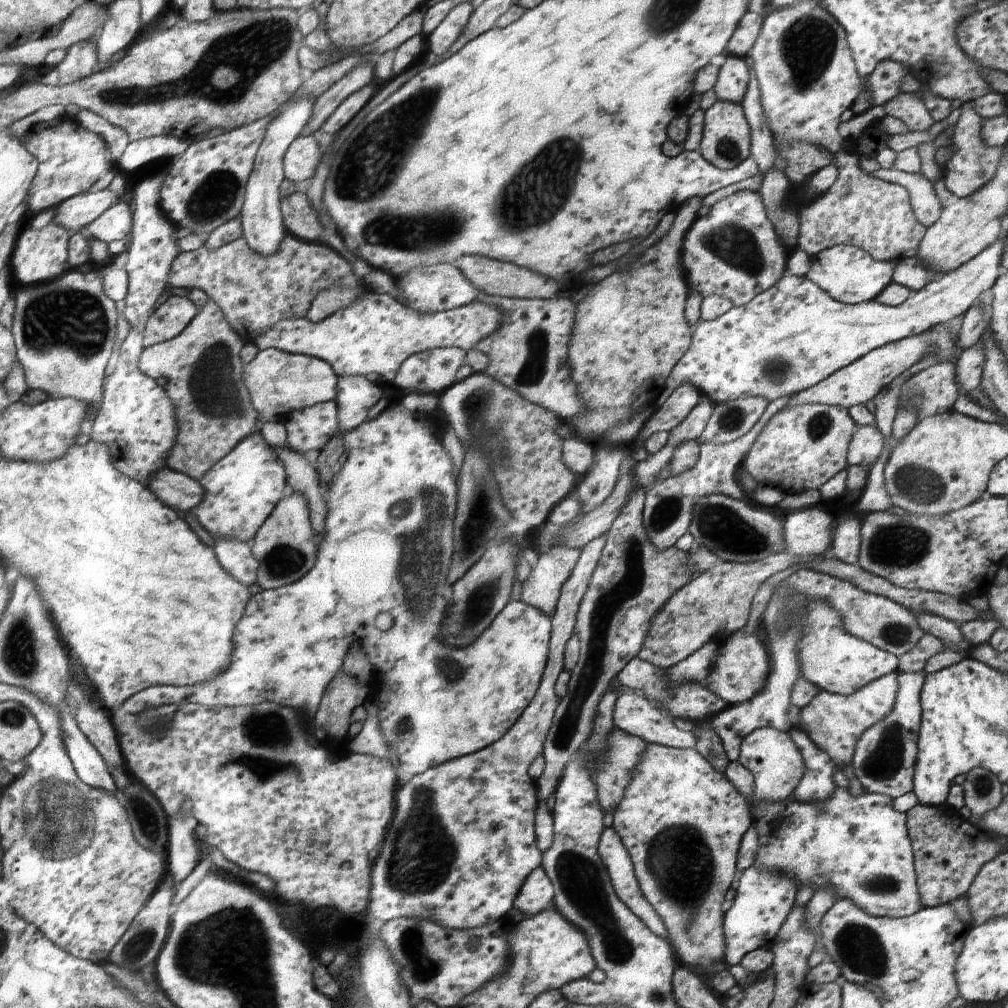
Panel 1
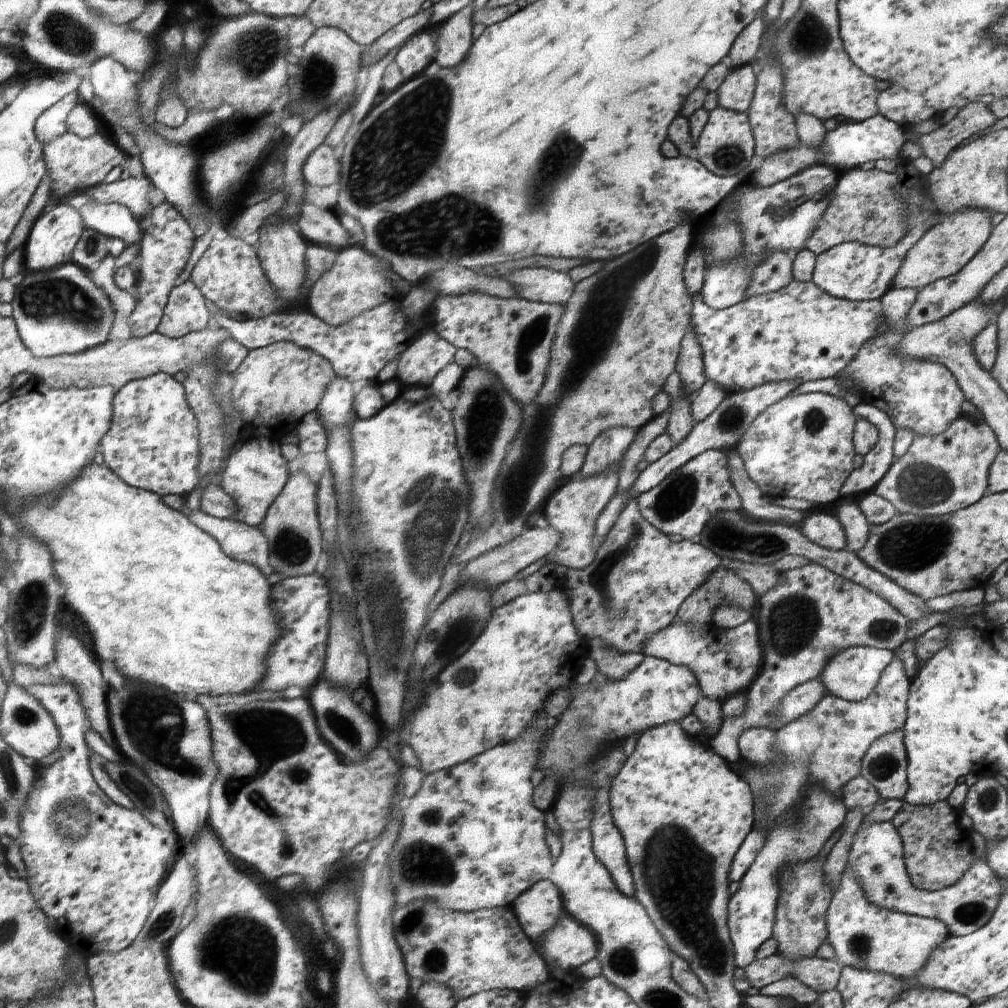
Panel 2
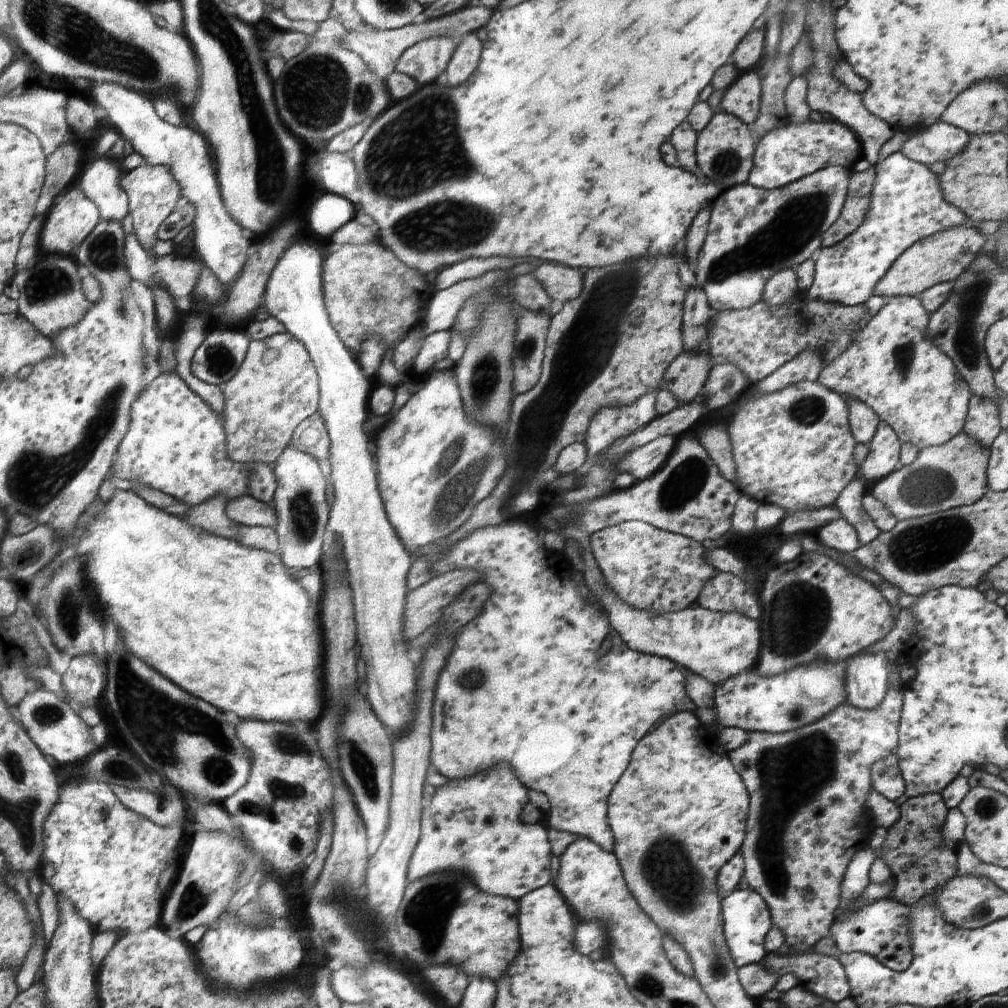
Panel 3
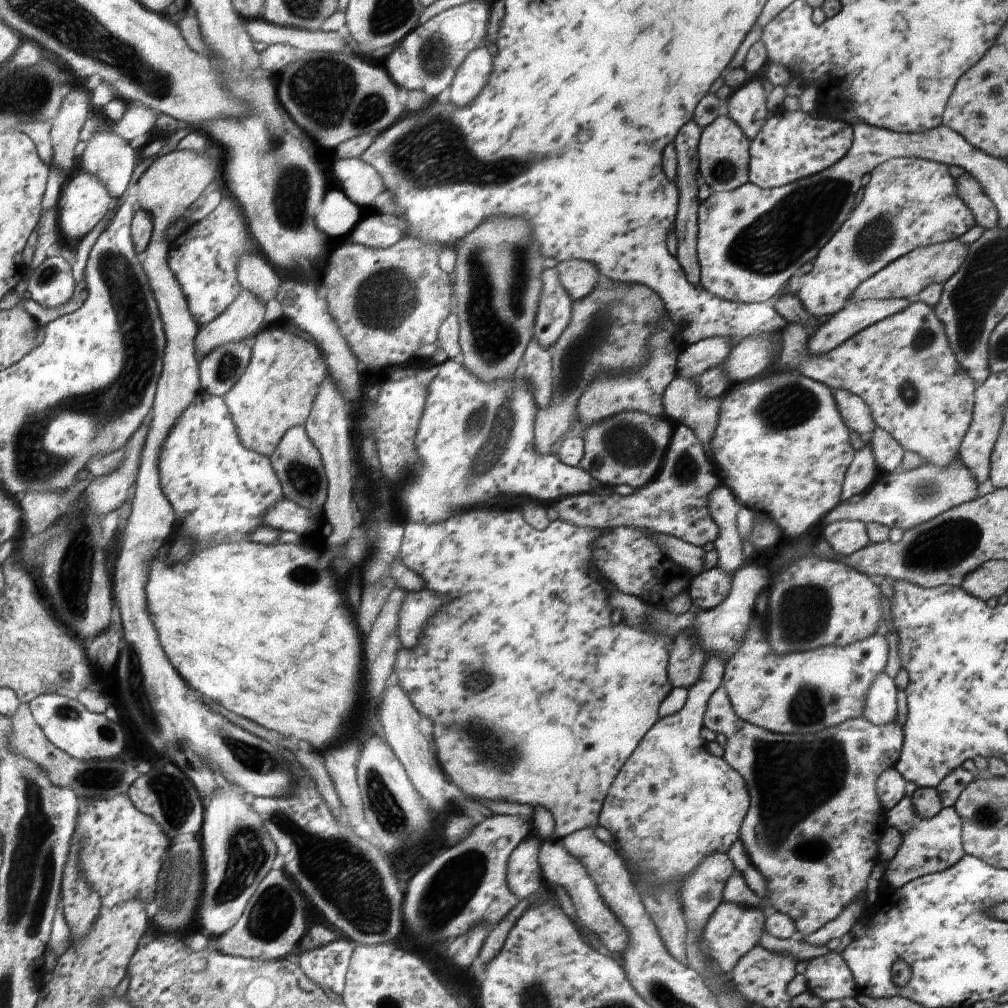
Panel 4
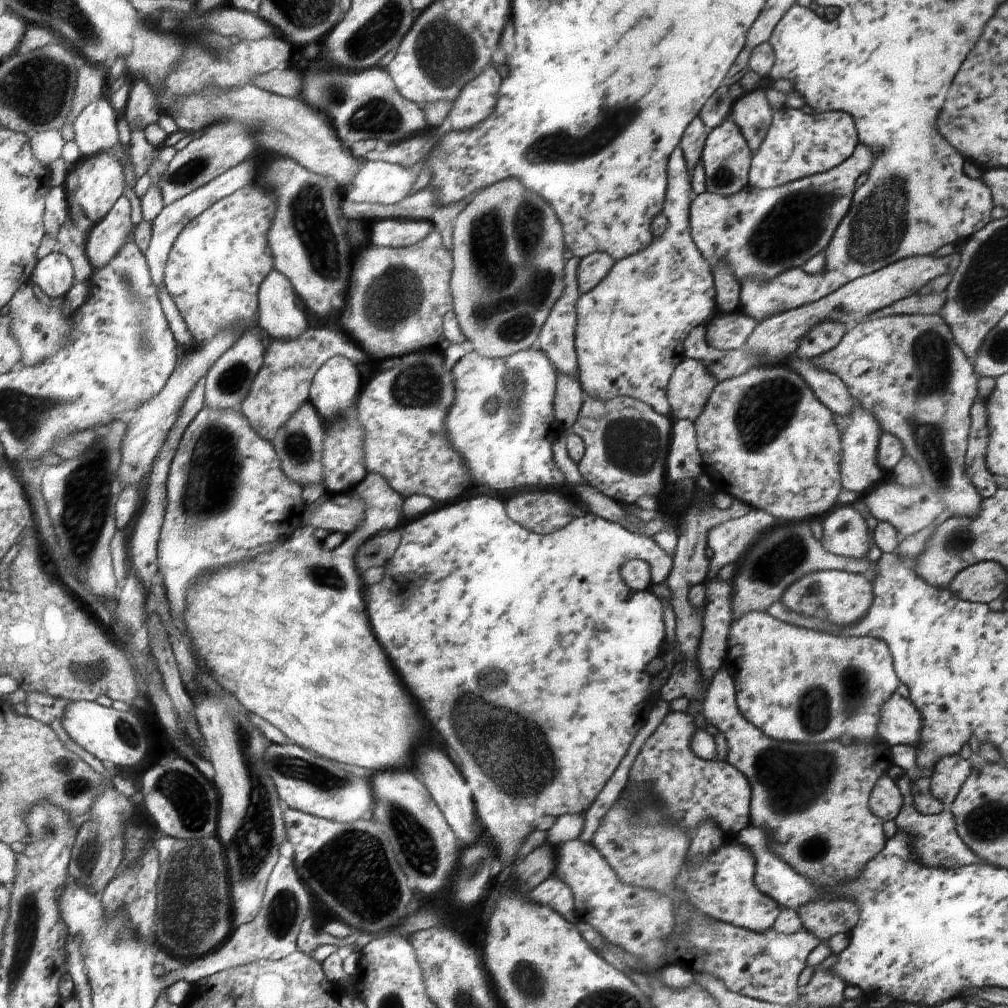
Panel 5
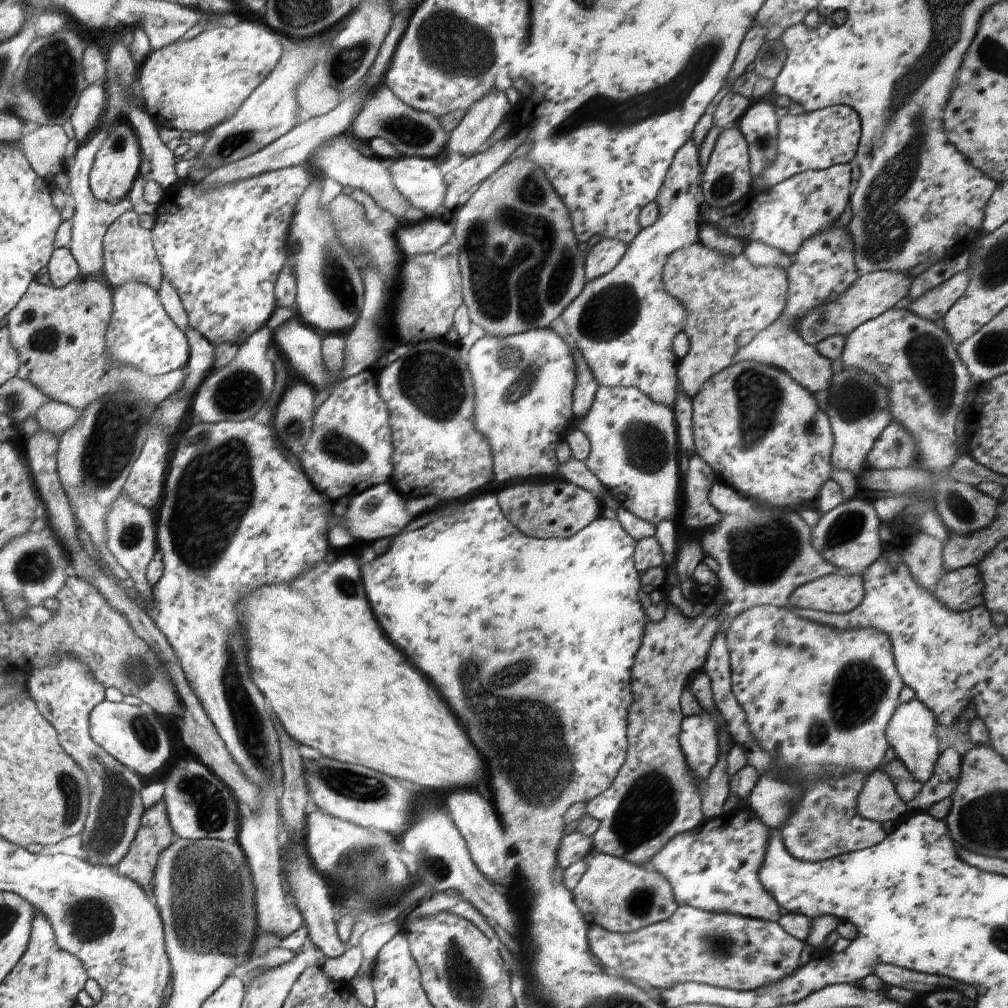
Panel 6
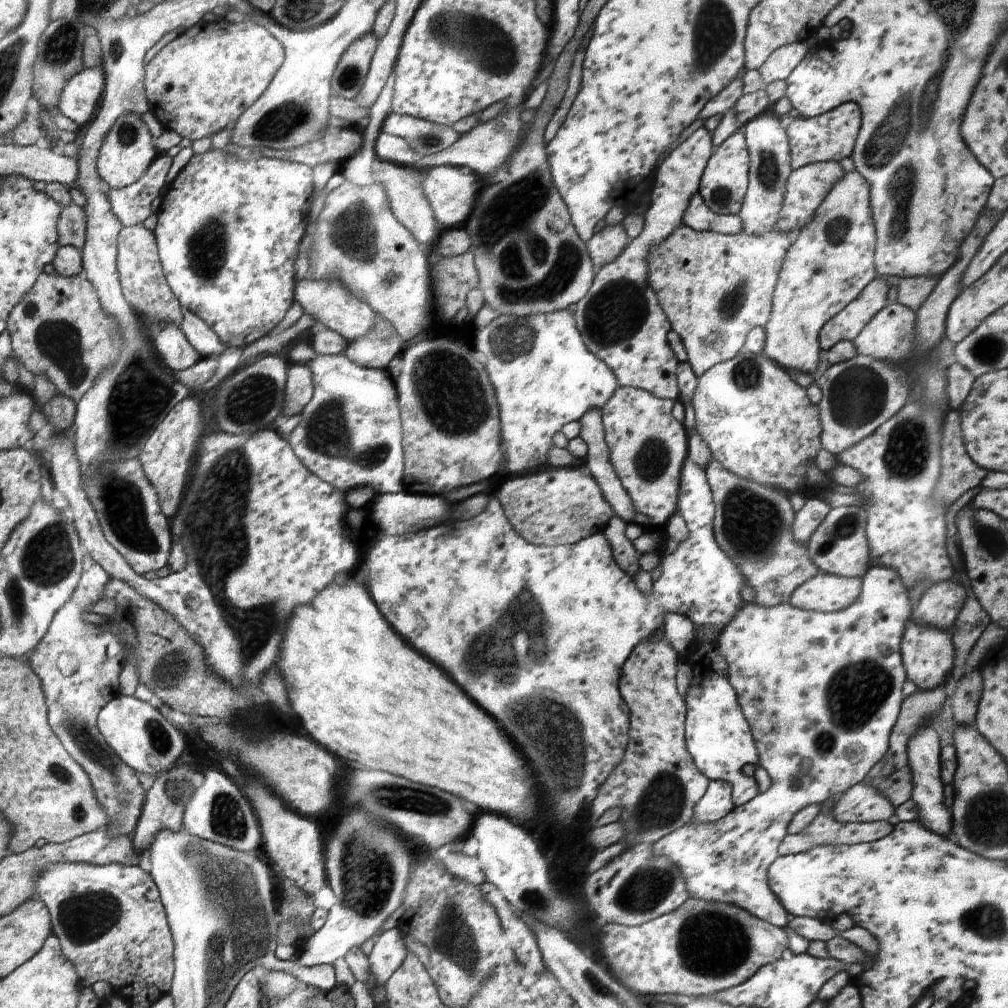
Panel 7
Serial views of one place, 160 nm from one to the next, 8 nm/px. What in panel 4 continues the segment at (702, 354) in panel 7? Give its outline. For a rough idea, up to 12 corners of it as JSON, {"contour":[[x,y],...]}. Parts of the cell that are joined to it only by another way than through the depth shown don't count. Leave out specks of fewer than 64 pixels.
{"contour":[[690,378],[664,394],[665,417],[693,429],[705,452],[718,427],[721,397],[704,398]]}

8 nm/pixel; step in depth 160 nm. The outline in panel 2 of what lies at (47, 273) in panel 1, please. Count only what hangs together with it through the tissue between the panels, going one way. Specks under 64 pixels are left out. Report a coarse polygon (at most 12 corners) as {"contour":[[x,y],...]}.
{"contour":[[50,197],[25,240],[24,270],[72,262],[81,213]]}

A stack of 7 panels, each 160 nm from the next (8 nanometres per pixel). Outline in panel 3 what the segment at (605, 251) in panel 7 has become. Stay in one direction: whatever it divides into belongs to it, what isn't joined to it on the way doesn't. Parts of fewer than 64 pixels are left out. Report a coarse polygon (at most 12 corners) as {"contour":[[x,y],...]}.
{"contour":[[544,262],[531,272],[556,302],[580,296],[585,270]]}

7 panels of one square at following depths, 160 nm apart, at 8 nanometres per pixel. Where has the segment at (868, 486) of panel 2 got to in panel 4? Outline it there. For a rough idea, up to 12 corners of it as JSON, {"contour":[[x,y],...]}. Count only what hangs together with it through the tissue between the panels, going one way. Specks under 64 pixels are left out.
{"contour":[[878,427],[868,438],[878,468],[897,471],[905,453]]}

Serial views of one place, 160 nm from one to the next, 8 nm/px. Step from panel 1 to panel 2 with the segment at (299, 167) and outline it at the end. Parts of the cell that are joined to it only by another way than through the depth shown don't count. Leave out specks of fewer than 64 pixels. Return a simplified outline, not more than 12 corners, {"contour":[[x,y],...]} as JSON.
{"contour":[[320,143],[302,165],[306,184],[325,187],[341,179],[339,158]]}

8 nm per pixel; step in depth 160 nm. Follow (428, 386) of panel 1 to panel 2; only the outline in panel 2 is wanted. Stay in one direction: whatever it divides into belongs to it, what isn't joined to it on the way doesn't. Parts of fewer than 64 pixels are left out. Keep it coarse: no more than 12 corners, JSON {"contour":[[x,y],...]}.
{"contour":[[432,331],[398,359],[397,381],[428,386],[455,362],[456,348]]}

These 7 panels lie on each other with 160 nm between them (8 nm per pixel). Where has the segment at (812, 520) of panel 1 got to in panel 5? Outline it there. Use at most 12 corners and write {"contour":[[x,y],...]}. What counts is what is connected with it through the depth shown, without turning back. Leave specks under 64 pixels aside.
{"contour":[[850,505],[821,519],[822,546],[865,559],[868,524]]}

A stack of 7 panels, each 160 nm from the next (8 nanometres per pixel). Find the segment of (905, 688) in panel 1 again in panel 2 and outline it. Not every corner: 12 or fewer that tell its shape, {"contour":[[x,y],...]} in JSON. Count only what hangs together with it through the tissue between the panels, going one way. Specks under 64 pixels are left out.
{"contour":[[903,730],[877,738],[859,775],[882,800],[908,790]]}

